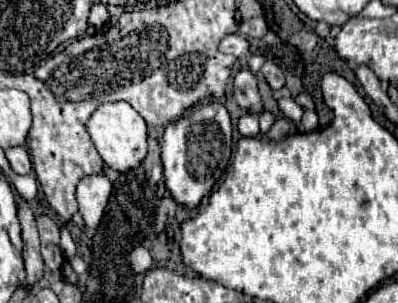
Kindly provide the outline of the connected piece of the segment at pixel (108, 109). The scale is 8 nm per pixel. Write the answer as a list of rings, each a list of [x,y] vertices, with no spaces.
[[[109,102],[99,106],[87,124],[87,132],[103,162],[117,172],[139,168],[147,156],[147,124],[141,114],[127,102]]]

